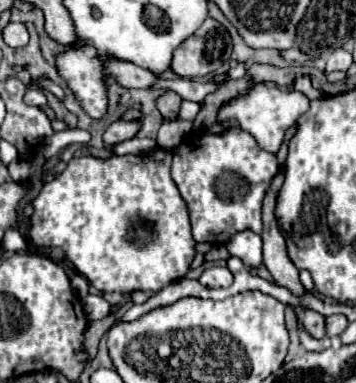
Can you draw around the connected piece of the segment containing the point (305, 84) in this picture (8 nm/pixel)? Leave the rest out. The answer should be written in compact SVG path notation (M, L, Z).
M309 76L295 78L293 88L295 88L295 90L299 90L299 92L303 92L309 100L313 100L313 98L319 98L319 96L321 96L321 92L319 92L319 90L315 90L315 88L311 86L311 78L309 78Z

